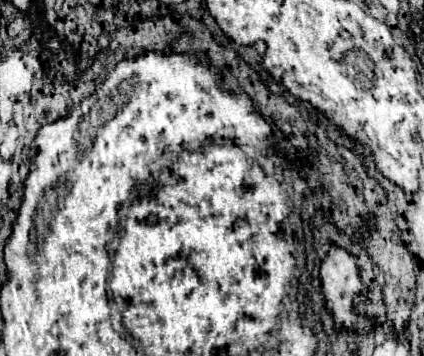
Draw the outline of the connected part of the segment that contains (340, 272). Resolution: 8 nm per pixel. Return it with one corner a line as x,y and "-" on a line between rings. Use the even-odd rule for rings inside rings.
331,246
329,254
325,256
325,260
321,264
319,278
321,278
325,298
327,298
327,308
331,310
331,314
335,318
335,328
337,330
345,330
345,328
353,328
353,330
361,330
361,332
373,330
373,322
367,316
359,316
359,314
351,312
353,298
355,298
355,294
361,294
365,290
365,284
361,282
359,270
355,266
355,258
349,252
345,252
345,250
337,248
337,246

